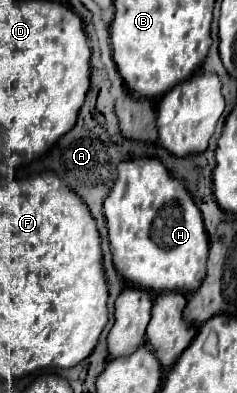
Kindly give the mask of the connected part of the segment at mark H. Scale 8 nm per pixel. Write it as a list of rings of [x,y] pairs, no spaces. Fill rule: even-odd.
[[[140,156],[122,162],[118,166],[118,180],[114,184],[114,190],[110,190],[106,202],[104,202],[104,214],[106,214],[106,226],[112,246],[112,258],[116,270],[134,286],[150,288],[158,292],[168,290],[182,290],[182,292],[194,292],[202,284],[206,276],[206,258],[208,258],[208,246],[210,238],[202,222],[202,214],[192,200],[192,194],[188,192],[182,178],[176,178],[158,158]]]

